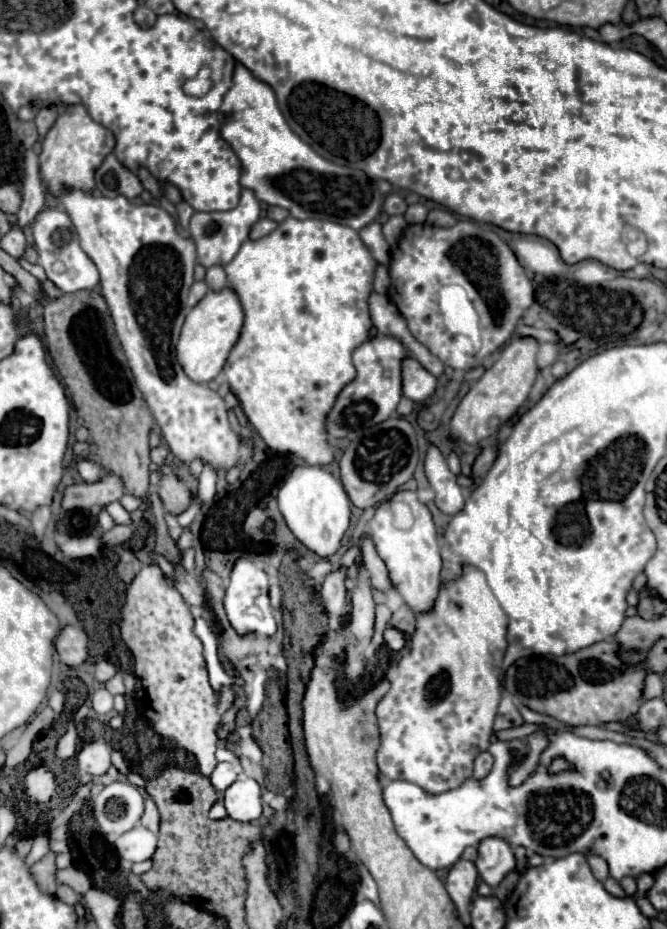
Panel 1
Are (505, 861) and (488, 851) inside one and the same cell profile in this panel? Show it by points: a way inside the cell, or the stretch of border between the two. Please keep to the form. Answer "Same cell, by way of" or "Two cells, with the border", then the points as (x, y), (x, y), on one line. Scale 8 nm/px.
Same cell, by way of (503, 847)

